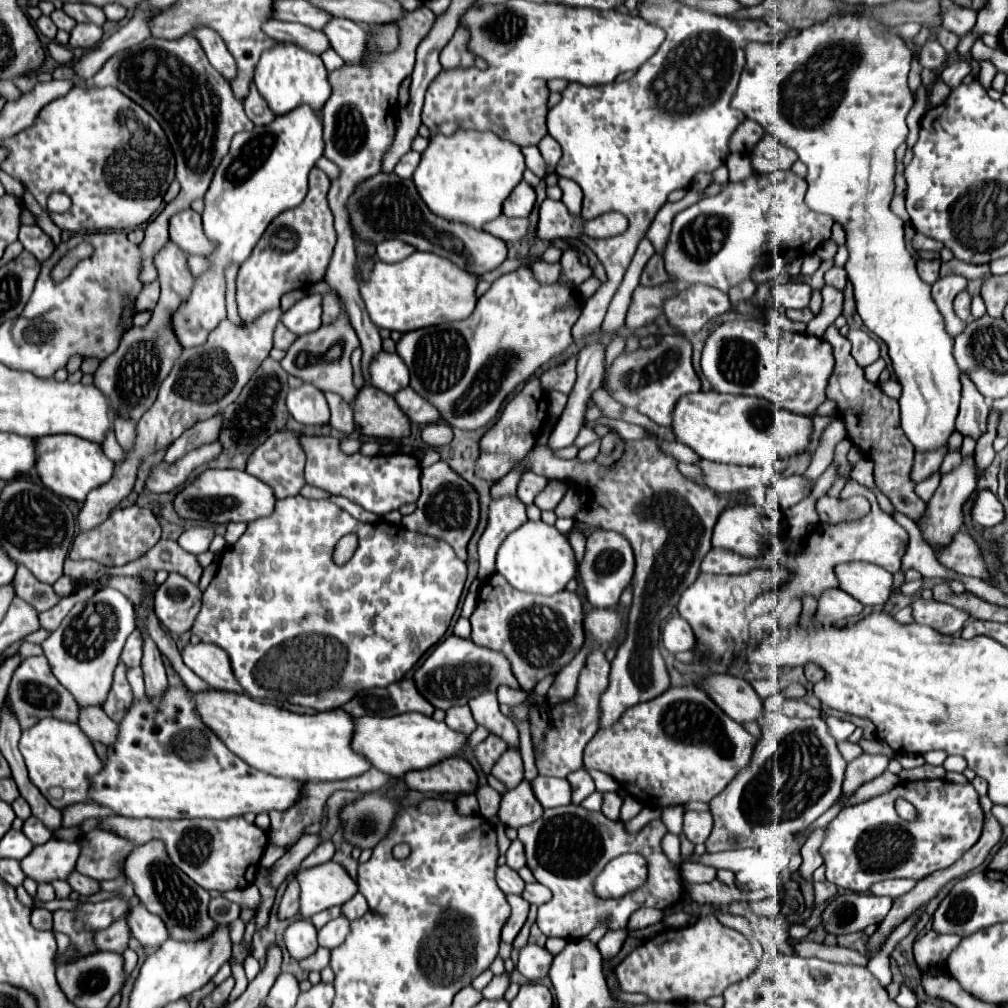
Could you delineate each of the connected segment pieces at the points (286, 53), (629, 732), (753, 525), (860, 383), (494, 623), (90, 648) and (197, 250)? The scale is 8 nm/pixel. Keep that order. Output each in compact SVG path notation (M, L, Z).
M280 42L278 46L274 46L272 50L266 50L262 54L262 58L256 66L254 84L260 92L260 96L266 100L266 104L270 106L270 110L276 116L292 112L296 106L302 106L302 104L308 104L314 112L320 112L332 94L326 74L328 72L324 68L320 56L306 52L306 50L298 48L296 44Z
M680 686L668 688L650 702L628 708L610 728L600 728L584 750L584 766L610 774L642 806L668 808L690 800L710 802L750 762L754 746L756 738L748 734L742 724L728 718L702 690L696 686Z
M752 504L726 508L712 534L712 546L736 552L740 556L756 556L756 550L768 548L768 530L762 524L762 514Z
M830 326L824 332L824 340L832 346L836 366L832 370L832 376L828 380L826 398L836 402L838 418L846 426L846 438L862 450L864 456L868 456L874 462L874 482L876 488L894 504L894 508L902 514L906 514L916 524L926 512L926 502L916 496L914 482L910 478L910 470L914 464L914 446L906 438L906 434L900 430L900 410L898 400L884 394L878 382L868 382L864 378L864 370L856 364L856 360L850 356L850 342L840 336L836 326Z
M490 576L484 582L478 606L470 616L472 640L480 646L500 650L508 656L520 688L532 690L548 674L560 672L582 648L582 608L576 592L562 590L552 596L520 592L504 576Z
M104 588L92 600L76 604L58 630L42 642L54 676L72 692L80 706L102 706L112 688L112 674L120 662L122 646L134 628L132 604L118 590Z
M182 210L172 216L170 240L178 244L186 254L210 256L216 250L216 242L206 238L200 214L196 214L194 210Z

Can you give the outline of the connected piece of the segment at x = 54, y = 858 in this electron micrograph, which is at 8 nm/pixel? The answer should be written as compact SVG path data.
M48 840L42 846L34 846L32 852L20 862L28 878L40 882L66 880L76 868L80 846L66 840Z

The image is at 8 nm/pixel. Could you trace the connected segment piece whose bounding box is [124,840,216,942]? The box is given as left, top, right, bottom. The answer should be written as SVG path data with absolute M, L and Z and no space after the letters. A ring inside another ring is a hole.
M152 840L142 846L138 846L124 864L124 874L134 884L134 894L140 898L140 902L152 912L158 914L168 930L170 938L190 942L200 940L212 934L216 928L216 922L208 916L208 902L210 896L204 888L200 888L196 882L192 882L180 868L176 868L164 848L164 842Z

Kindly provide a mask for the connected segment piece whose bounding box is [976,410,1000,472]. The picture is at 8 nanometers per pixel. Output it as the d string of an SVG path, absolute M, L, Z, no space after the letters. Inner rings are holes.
M990 410L988 416L988 424L986 424L986 432L980 434L980 438L976 440L976 464L978 464L978 472L982 472L996 456L992 442L996 438L996 430L998 430L998 422L1000 422L1000 414Z

